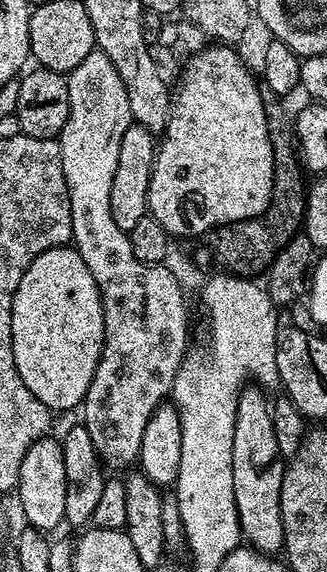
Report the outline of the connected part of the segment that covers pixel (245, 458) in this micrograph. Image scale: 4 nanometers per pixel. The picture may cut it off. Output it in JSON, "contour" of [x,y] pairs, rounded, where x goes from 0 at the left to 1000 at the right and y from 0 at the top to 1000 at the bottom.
{"contour":[[[765,671],[728,691],[722,741],[709,755],[709,860],[743,942],[789,967],[838,972],[869,956],[869,916],[856,902],[856,846],[869,815],[853,806],[856,795],[844,783],[844,753],[832,748],[832,727],[826,726],[832,710],[820,696],[813,703],[810,692],[798,687],[810,689],[786,673]]]}

